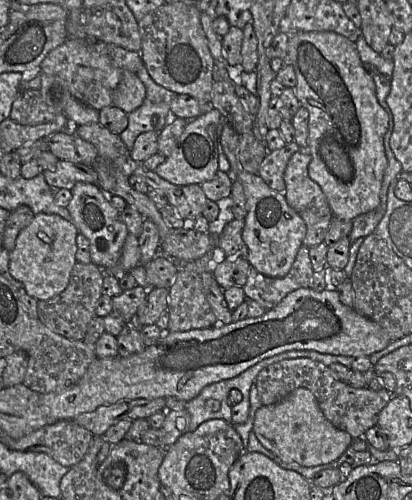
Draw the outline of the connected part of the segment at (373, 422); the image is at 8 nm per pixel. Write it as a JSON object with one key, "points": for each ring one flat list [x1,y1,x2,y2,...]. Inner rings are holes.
{"points":[[310,358,285,359,270,364,259,372,255,384,264,406,280,402,299,387,309,389,325,418,337,429,347,432,354,440,365,437,369,428,377,426,380,412,393,396,385,389,373,391,368,387,354,388,334,377,328,366]]}

